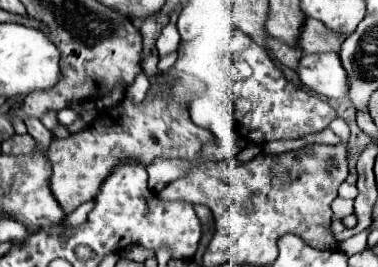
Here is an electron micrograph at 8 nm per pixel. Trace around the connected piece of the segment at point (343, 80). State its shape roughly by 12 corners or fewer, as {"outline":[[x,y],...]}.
{"outline":[[335,52],[303,54],[295,72],[309,90],[347,96]]}

